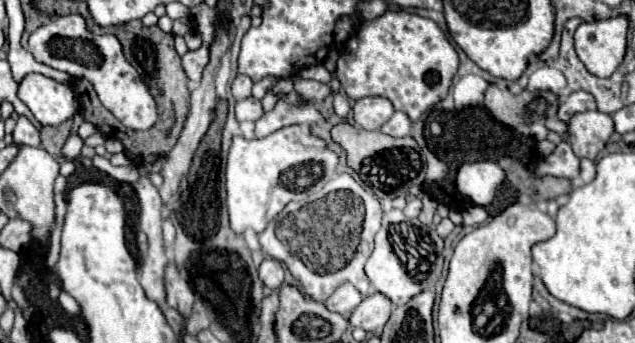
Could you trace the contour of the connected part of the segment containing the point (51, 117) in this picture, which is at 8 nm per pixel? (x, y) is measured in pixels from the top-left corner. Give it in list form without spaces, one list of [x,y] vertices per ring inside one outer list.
[[[27,74],[19,84],[17,96],[43,126],[59,126],[77,112],[73,90],[43,74]]]

